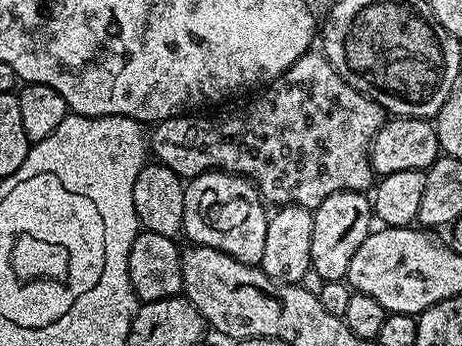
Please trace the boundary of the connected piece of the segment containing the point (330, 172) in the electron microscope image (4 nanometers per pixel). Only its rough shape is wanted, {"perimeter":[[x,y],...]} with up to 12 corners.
{"perimeter":[[324,52],[246,109],[156,122],[182,179],[314,210],[374,184],[387,114]]}

